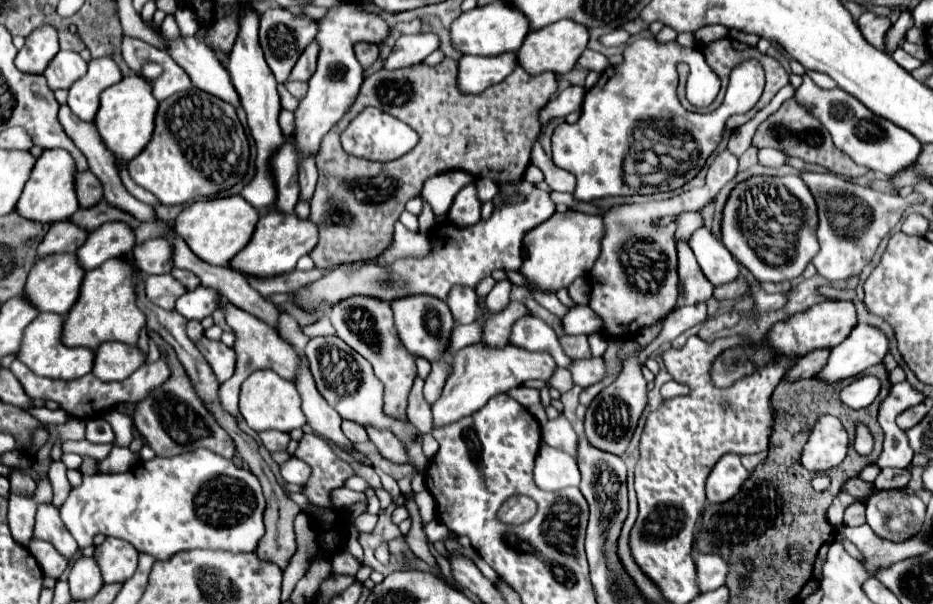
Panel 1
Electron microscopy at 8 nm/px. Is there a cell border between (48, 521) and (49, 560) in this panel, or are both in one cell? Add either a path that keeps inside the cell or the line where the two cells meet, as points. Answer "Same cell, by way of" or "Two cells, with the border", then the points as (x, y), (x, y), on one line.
Two cells, with the border (33, 537), (38, 540), (48, 541), (51, 545), (55, 546), (55, 549), (59, 550), (59, 553), (62, 553), (63, 555), (66, 555), (70, 558)

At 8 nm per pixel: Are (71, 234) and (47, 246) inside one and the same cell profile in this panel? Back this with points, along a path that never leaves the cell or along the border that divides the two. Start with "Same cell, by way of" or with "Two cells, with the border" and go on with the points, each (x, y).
Same cell, by way of (60, 243)

